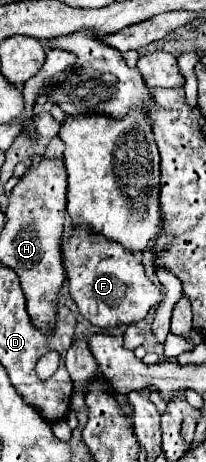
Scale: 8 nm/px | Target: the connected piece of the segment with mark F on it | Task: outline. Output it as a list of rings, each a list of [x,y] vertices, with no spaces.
[[[65,225],[61,255],[67,269],[69,293],[81,315],[97,327],[117,327],[141,321],[161,301],[161,291],[147,279],[141,261],[123,245],[93,233],[87,225]]]

